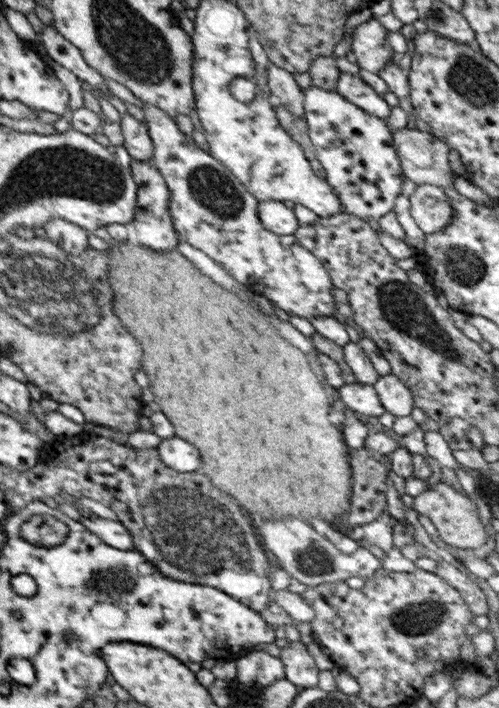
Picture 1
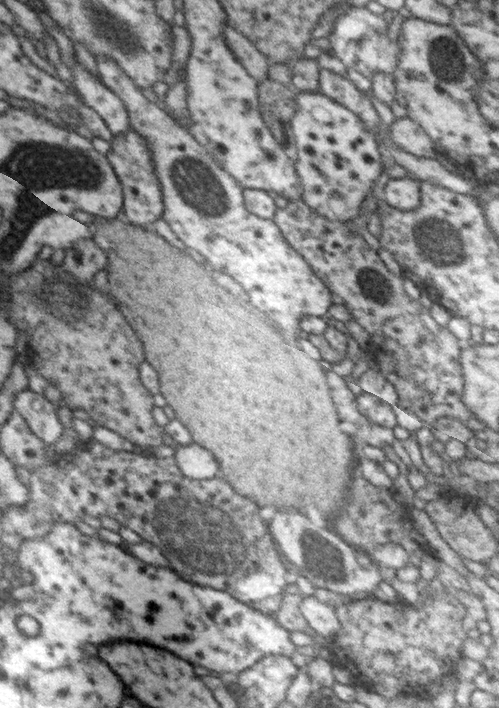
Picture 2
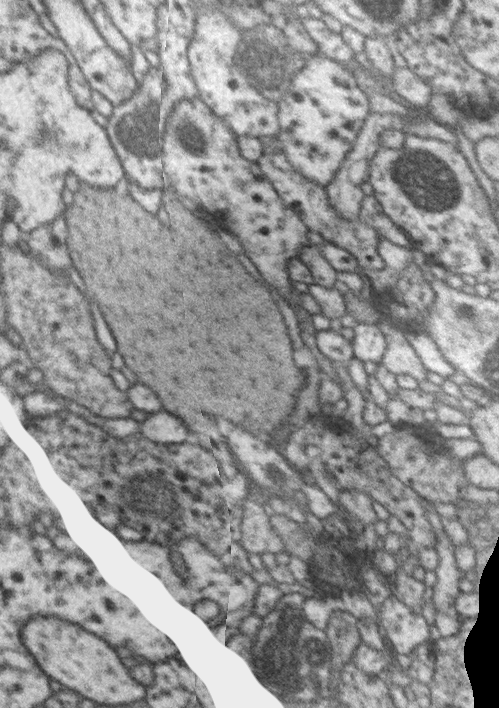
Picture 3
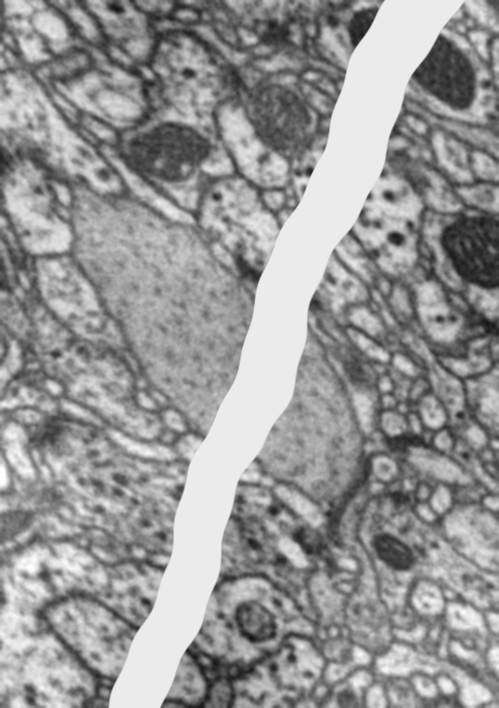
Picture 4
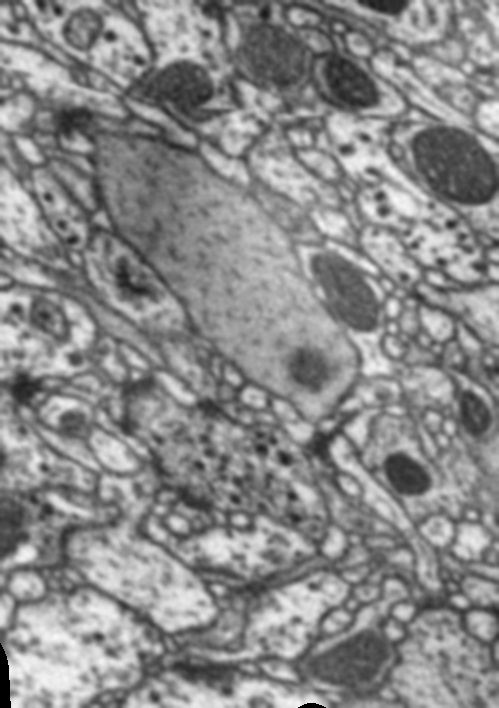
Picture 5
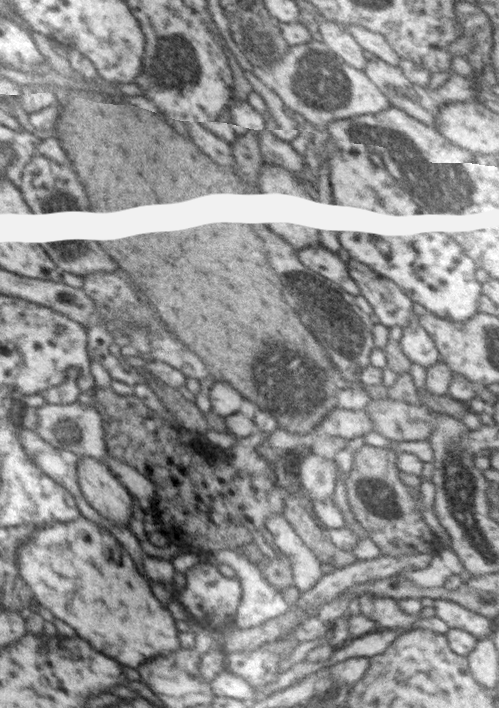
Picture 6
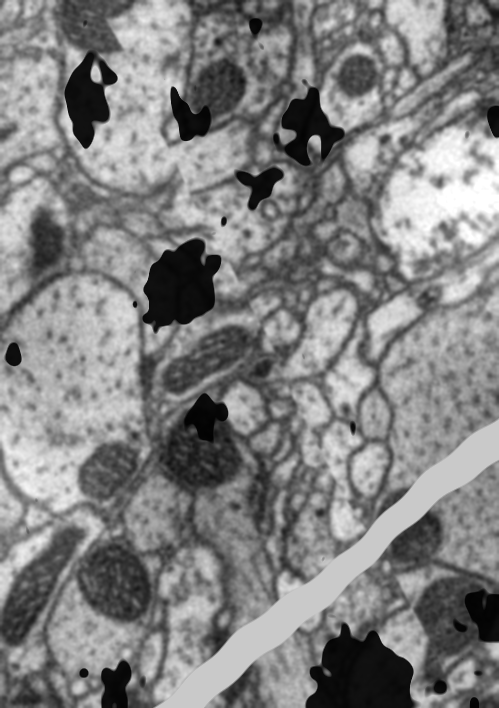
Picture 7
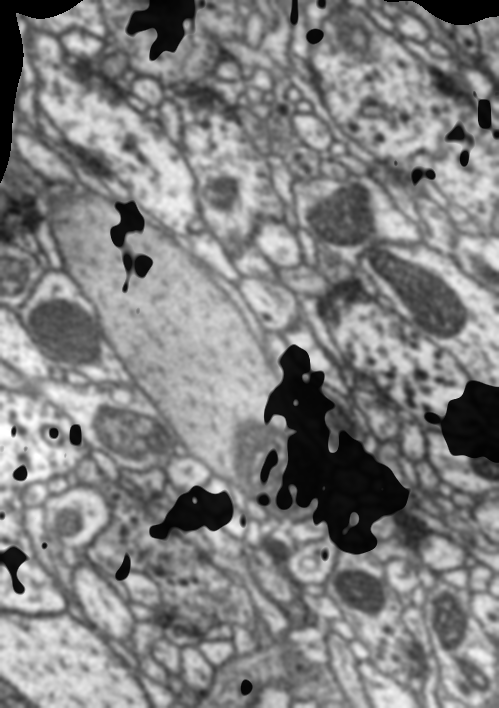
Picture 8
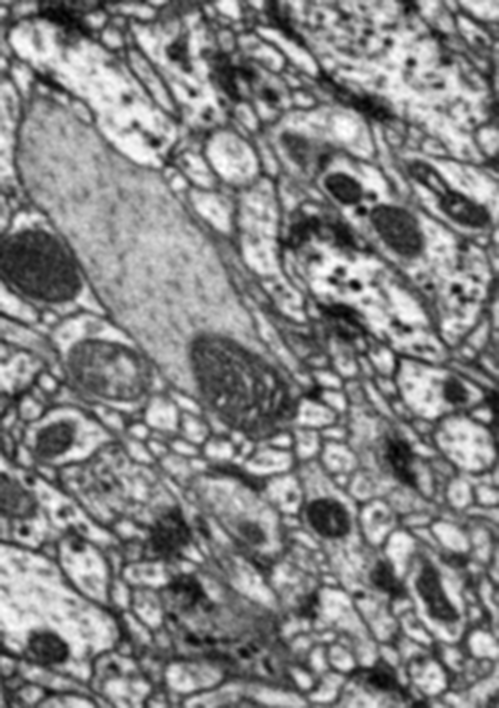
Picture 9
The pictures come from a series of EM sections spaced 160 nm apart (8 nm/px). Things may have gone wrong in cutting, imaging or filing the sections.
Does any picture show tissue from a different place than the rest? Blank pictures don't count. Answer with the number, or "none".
7

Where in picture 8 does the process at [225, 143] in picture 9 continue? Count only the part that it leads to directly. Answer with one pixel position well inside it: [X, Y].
[274, 238]

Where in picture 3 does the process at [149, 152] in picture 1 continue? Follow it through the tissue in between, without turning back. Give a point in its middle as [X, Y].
[105, 72]

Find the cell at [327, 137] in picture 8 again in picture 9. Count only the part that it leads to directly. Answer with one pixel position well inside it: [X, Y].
[250, 47]

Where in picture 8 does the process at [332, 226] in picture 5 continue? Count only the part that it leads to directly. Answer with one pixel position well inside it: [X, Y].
[276, 307]

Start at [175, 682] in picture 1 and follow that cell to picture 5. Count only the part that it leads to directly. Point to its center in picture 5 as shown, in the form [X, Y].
[118, 557]

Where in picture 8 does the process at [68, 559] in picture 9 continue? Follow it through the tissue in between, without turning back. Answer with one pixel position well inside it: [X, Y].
[101, 603]

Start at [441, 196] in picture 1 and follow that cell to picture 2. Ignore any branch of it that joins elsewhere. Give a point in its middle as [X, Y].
[404, 194]

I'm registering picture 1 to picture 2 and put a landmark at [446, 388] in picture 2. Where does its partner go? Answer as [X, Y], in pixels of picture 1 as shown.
[461, 396]

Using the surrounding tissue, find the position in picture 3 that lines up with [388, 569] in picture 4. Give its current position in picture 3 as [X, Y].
[321, 492]

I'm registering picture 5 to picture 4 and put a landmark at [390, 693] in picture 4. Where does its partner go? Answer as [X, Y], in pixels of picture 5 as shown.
[416, 613]

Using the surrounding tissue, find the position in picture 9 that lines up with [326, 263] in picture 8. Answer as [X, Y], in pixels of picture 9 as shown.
[297, 194]

